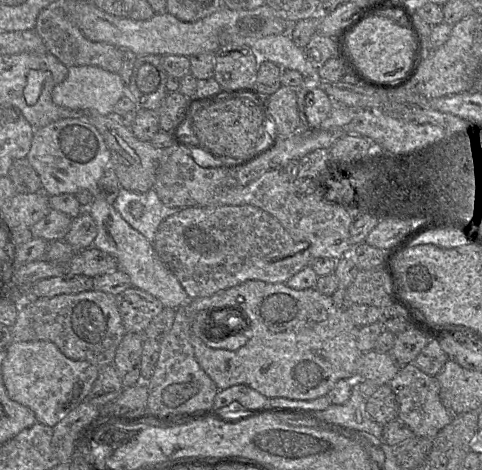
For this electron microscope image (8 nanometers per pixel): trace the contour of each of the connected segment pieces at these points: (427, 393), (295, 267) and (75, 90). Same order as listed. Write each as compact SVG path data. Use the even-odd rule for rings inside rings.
M414 363L400 366L396 376L388 384L383 385L389 385L397 396L399 402L398 419L403 421L413 431L415 437L434 438L441 429L452 421L454 414L441 401L438 380L436 377L427 375L421 371Z
M253 205L186 207L160 223L151 243L189 299L208 297L248 280L286 283L311 263L309 244L296 240L275 217Z
M92 65L68 67L68 74L64 81L52 90L54 104L76 111L96 111L101 115L112 115L116 102L127 93L118 73L109 72Z

